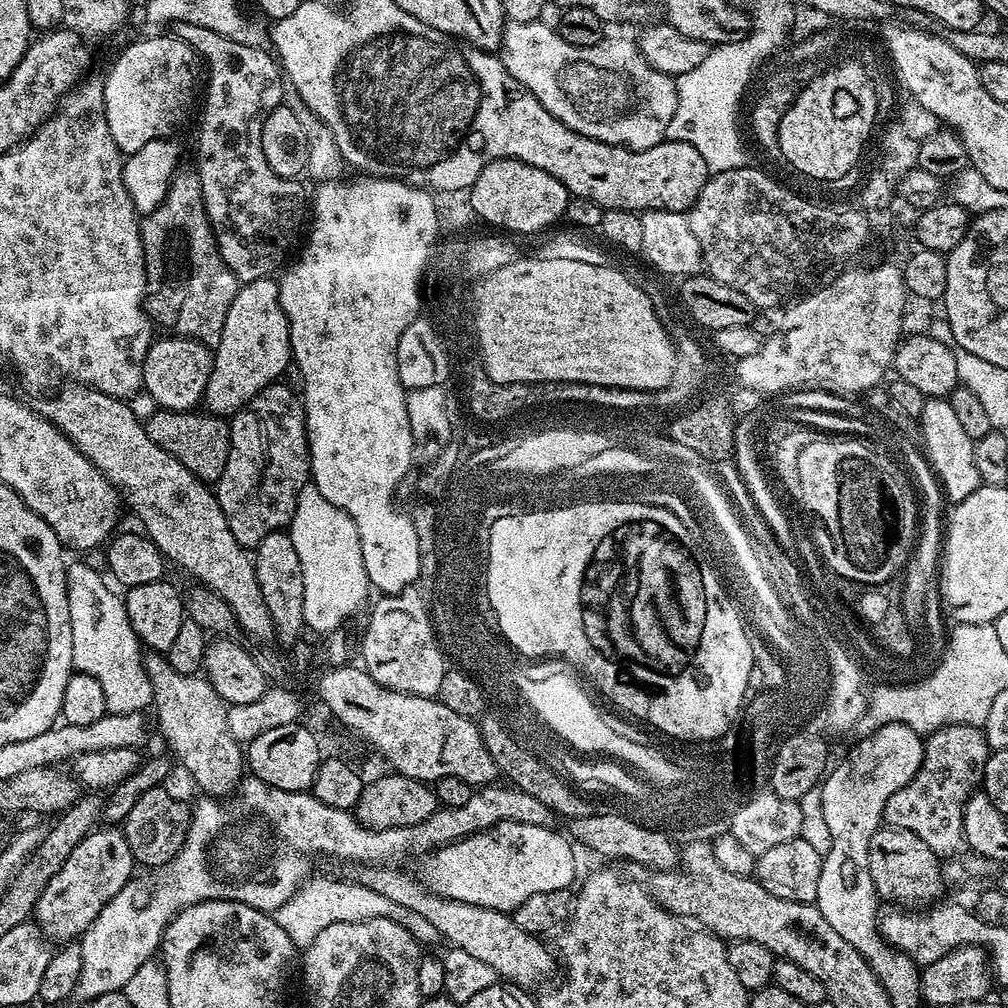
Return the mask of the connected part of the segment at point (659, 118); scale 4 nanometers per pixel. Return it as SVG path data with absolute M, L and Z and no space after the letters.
M539 22L509 23L504 29L502 59L504 69L511 76L518 78L518 82L522 82L522 86L526 86L554 118L578 134L638 152L654 147L667 137L670 118L674 118L676 109L676 81L654 70L654 66L642 58L639 47L633 41L631 44L628 40L605 38L598 46L583 48L570 46L570 42L561 38L559 31L547 29Z

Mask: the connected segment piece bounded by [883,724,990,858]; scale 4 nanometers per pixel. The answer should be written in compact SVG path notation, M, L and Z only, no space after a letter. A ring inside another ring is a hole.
M946 724L927 733L918 772L910 783L888 799L883 823L889 828L918 834L918 838L922 838L922 842L941 857L957 855L965 847L964 807L972 793L981 787L989 751L983 727Z

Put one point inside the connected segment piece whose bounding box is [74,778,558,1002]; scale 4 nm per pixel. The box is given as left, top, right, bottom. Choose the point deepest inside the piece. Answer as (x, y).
(266, 834)

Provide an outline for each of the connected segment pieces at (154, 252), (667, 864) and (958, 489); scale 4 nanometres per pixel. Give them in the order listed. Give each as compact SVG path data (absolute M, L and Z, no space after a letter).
M195 170L177 171L168 185L166 198L140 220L140 237L144 247L144 269L148 286L144 297L144 311L157 329L165 328L165 333L173 336L185 336L187 340L196 340L199 344L215 346L224 336L226 314L240 292L241 281L226 266L222 254L216 245L216 236L212 233L212 223L208 221L206 206L202 198L200 174Z
M593 811L590 816L574 816L567 821L566 832L577 845L585 844L592 852L600 856L609 856L612 860L629 860L632 864L641 864L647 870L667 872L678 864L678 844L664 832L656 828L647 828L620 812Z
M928 398L923 401L924 409L920 412L920 432L924 435L923 451L935 473L943 495L952 502L970 498L974 490L981 487L978 466L974 466L974 442L962 430L958 417L946 398Z

